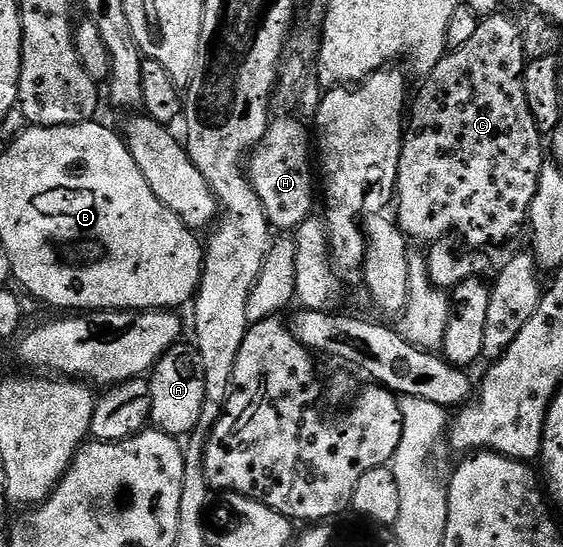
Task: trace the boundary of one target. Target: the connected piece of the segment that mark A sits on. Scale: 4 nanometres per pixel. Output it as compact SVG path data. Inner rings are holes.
M178 343L171 346L157 360L147 377L151 391L149 419L152 428L178 439L188 438L196 431L205 398L203 359L199 355L196 344L185 344Z

